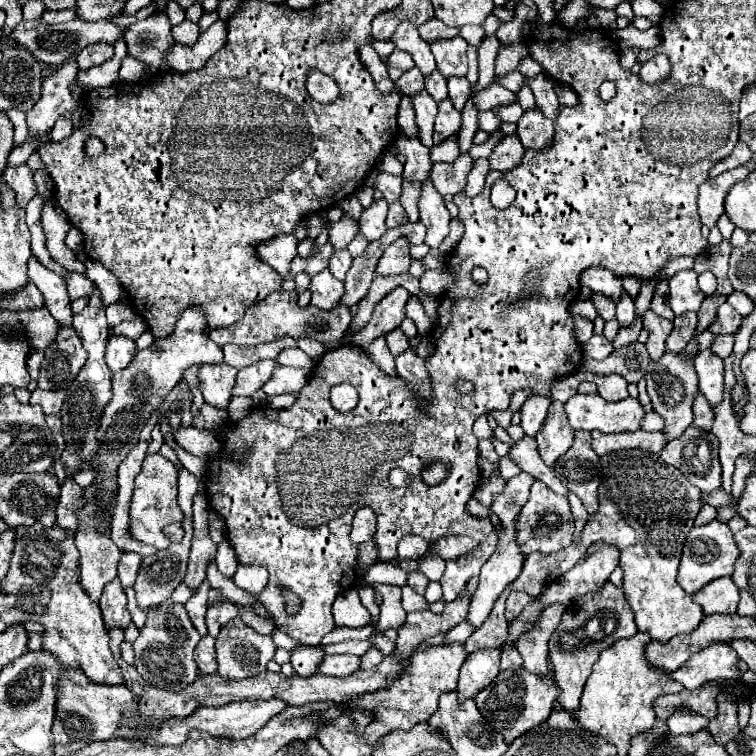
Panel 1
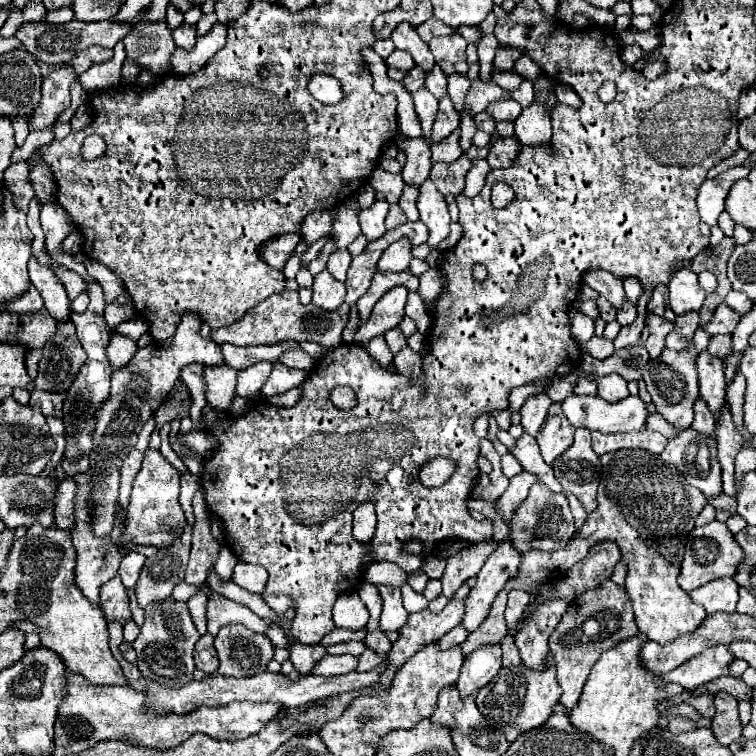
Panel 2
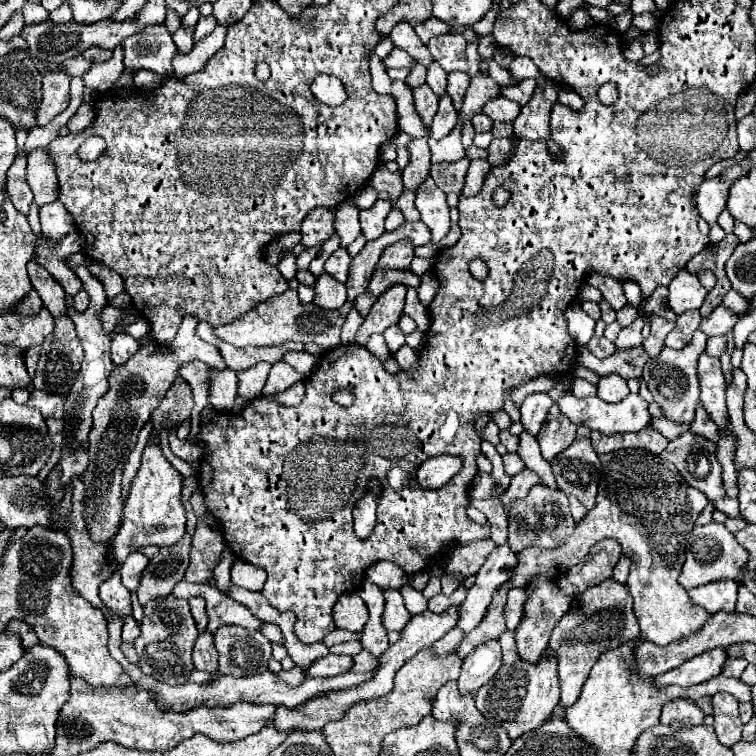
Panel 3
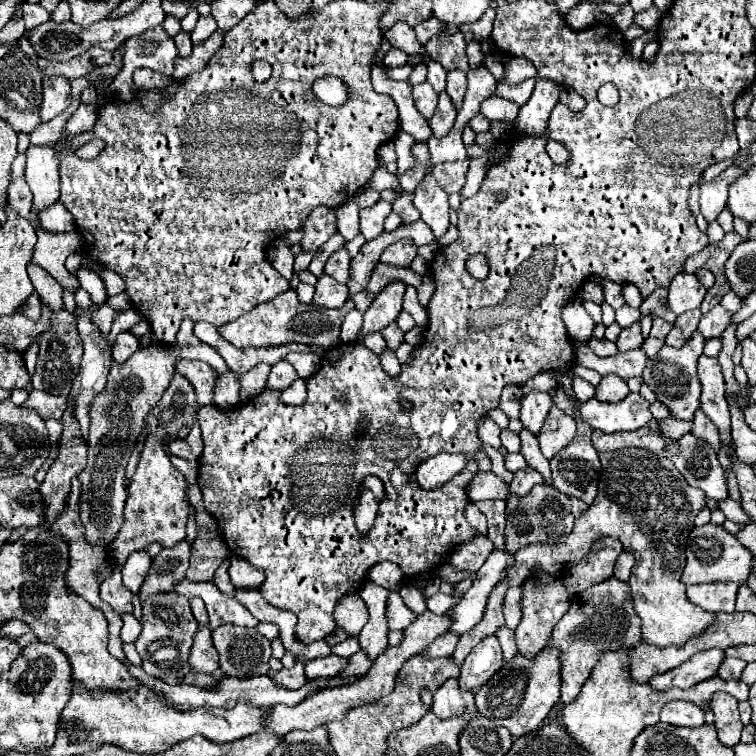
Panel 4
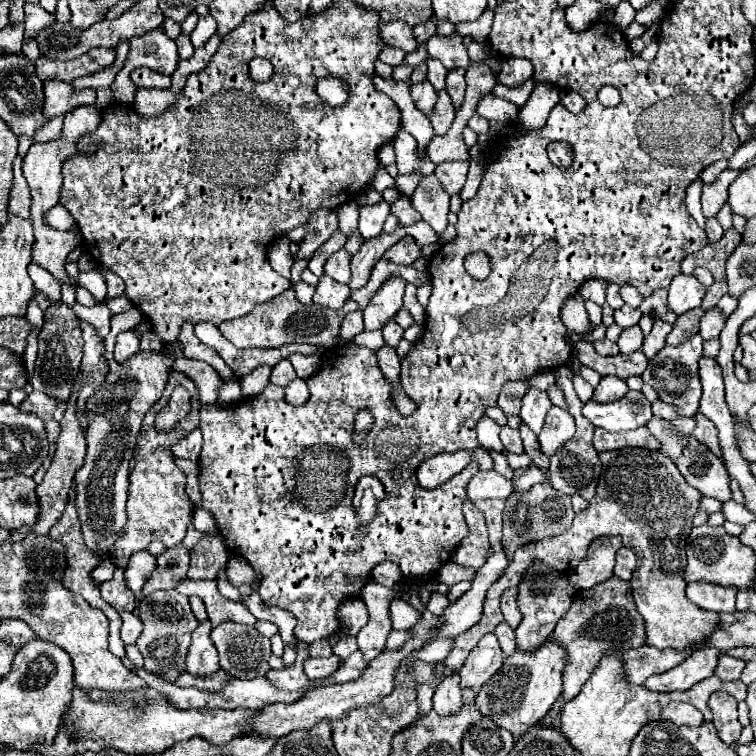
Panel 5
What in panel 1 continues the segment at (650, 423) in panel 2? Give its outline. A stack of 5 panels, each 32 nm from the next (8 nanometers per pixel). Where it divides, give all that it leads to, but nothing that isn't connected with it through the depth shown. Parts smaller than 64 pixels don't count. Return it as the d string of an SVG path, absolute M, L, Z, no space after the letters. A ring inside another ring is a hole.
M653 411L648 412L643 418L641 429L651 432L664 432L663 418Z

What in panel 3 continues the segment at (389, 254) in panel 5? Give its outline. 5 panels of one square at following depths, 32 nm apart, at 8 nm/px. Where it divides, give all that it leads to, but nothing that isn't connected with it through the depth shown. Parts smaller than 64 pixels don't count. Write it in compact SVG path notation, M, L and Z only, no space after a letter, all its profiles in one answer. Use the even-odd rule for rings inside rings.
M400 240L400 242L388 246L382 252L378 266L380 268L400 268L400 270L406 270L410 266L412 258L414 258L412 242L410 240Z

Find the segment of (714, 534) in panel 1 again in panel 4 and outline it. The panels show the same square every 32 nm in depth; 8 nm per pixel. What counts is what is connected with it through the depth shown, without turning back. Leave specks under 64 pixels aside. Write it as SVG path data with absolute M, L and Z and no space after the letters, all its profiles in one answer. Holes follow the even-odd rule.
M704 524L700 528L694 528L688 536L688 548L686 548L686 568L682 574L682 582L688 584L702 584L702 582L736 582L738 586L748 582L750 570L752 570L752 554L748 548L744 548L736 536L728 534L724 526Z

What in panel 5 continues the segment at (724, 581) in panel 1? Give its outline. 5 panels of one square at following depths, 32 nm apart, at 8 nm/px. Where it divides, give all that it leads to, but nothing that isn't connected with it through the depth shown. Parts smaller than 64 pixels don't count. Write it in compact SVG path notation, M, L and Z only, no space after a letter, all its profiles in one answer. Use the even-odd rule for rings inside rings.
M692 582L686 588L686 596L690 602L704 610L714 612L734 612L736 604L736 588L724 588L708 582Z

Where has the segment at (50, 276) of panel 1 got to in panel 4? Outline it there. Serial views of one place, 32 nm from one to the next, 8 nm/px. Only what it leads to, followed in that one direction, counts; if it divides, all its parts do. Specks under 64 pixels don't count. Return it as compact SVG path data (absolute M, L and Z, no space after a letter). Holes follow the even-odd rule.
M28 264L28 276L36 288L36 292L40 294L40 298L52 308L58 310L62 308L62 286L38 264Z

